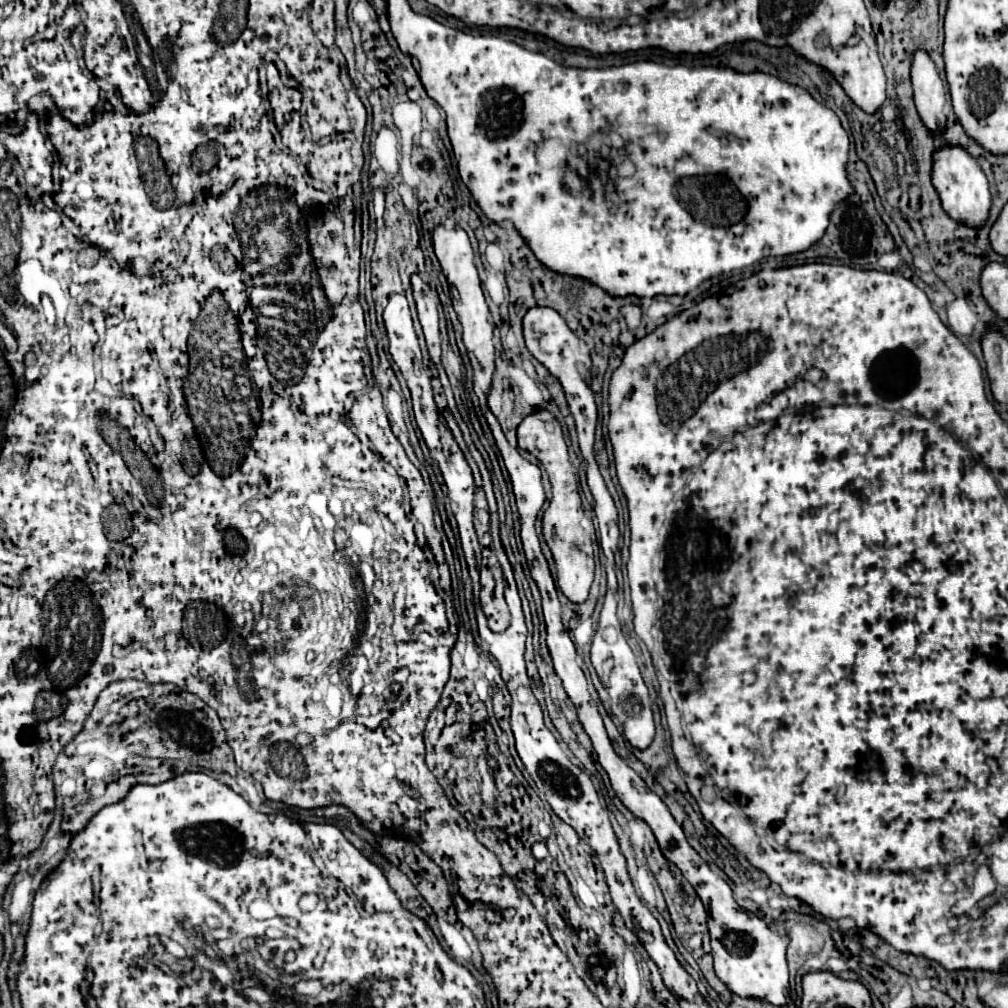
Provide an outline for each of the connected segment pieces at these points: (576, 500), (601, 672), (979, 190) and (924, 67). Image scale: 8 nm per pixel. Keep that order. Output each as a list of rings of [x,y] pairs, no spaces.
[[[537,409],[531,415],[527,415],[519,427],[517,427],[517,441],[519,447],[529,451],[533,457],[541,461],[545,467],[551,487],[553,487],[553,497],[543,513],[543,539],[547,541],[553,559],[557,563],[557,583],[563,595],[573,601],[573,603],[583,603],[589,595],[589,587],[593,583],[593,547],[591,547],[591,537],[585,533],[581,527],[583,519],[583,505],[581,497],[577,491],[577,479],[571,471],[569,463],[569,449],[563,439],[563,431],[559,421],[547,411],[547,409]]]
[[[609,557],[607,563],[607,595],[605,595],[605,603],[601,609],[601,617],[599,617],[599,627],[591,645],[591,663],[603,683],[603,687],[607,689],[609,697],[611,697],[611,711],[613,715],[623,723],[623,735],[625,739],[637,747],[637,749],[645,749],[649,747],[649,743],[655,737],[655,723],[653,723],[653,711],[651,711],[651,701],[649,701],[649,689],[641,677],[639,665],[635,663],[635,655],[629,647],[629,643],[625,641],[623,633],[621,633],[621,623],[617,619],[617,601],[615,601],[615,593],[617,593],[617,579],[615,579],[615,563]]]
[[[943,145],[935,151],[931,181],[939,193],[943,209],[947,211],[951,219],[967,223],[971,227],[981,227],[985,223],[991,209],[989,183],[983,169],[979,169],[977,161],[971,157],[971,153],[963,145]]]
[[[923,49],[913,53],[911,81],[915,91],[915,105],[925,127],[931,131],[941,131],[945,127],[945,89],[933,59]]]

